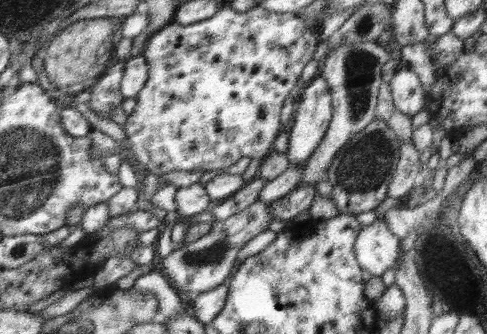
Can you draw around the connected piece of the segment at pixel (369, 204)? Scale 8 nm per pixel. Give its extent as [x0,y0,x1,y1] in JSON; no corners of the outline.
[325,117,401,214]

